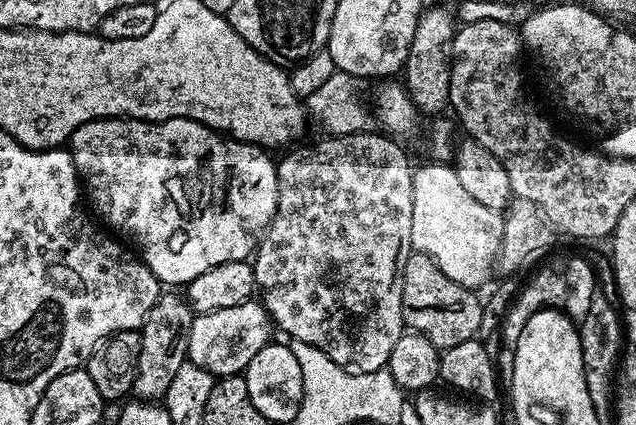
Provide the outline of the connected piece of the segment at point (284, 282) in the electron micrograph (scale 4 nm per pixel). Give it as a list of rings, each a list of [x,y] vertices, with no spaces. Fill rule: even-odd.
[[[373,129],[355,132],[353,135],[334,135],[324,137],[318,143],[309,143],[306,147],[294,146],[290,155],[285,155],[277,163],[277,184],[279,185],[279,201],[275,209],[275,217],[265,230],[265,236],[257,245],[255,258],[252,260],[256,290],[260,302],[265,304],[270,320],[281,331],[289,334],[290,340],[307,341],[307,345],[315,345],[315,349],[323,349],[335,365],[339,365],[347,373],[375,373],[388,364],[391,351],[398,344],[401,335],[407,331],[403,317],[403,269],[407,265],[413,251],[411,241],[411,213],[413,212],[413,172],[414,164],[409,164],[409,155],[400,147],[396,138],[388,134],[376,135]]]

